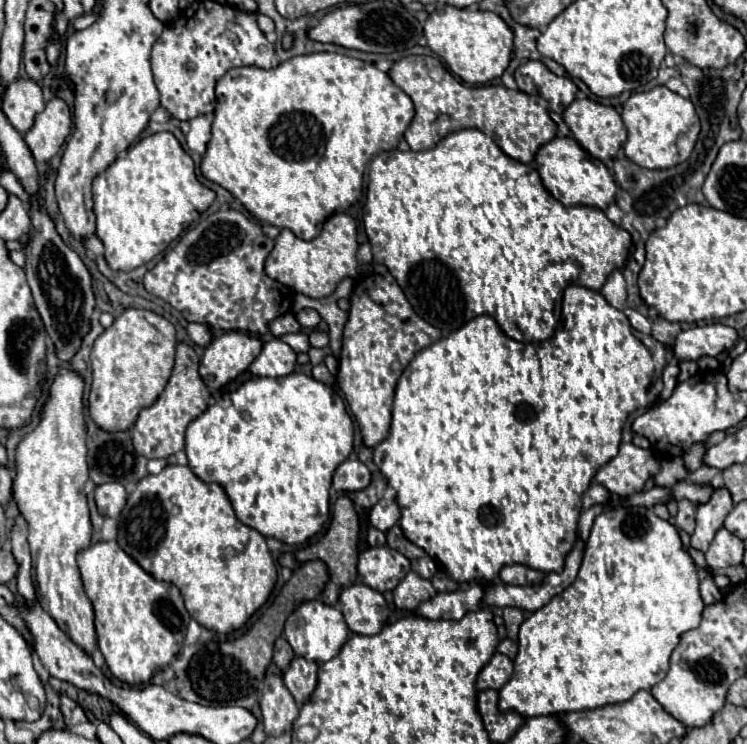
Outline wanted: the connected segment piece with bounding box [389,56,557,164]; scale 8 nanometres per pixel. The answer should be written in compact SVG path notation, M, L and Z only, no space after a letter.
M407 56L389 70L391 80L413 100L415 118L405 132L411 150L429 150L455 130L477 128L485 132L507 156L529 164L537 150L555 138L557 124L549 116L549 104L541 96L527 96L503 85L467 86L455 80L433 56Z

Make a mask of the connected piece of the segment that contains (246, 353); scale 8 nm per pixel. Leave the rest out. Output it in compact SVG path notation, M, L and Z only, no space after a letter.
M225 332L215 338L201 358L199 374L203 382L217 390L237 378L261 352L261 340L243 332Z

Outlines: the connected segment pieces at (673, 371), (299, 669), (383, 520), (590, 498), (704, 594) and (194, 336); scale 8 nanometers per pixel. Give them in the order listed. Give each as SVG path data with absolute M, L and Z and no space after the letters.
M667 364L665 370L663 370L665 388L661 392L661 400L667 400L673 394L673 388L677 386L677 376L679 376L679 366L677 364Z
M295 658L283 672L283 682L299 706L305 704L305 696L309 696L309 692L317 686L317 668L317 662Z
M387 488L385 496L371 508L369 512L369 520L371 524L381 530L381 532L387 532L389 528L393 528L399 520L399 506L397 506L397 500L395 500L395 492L391 488Z
M593 482L583 496L583 508L591 508L593 504L605 504L609 498L611 498L611 492L605 486Z
M705 578L703 582L701 582L701 598L703 598L703 602L709 606L709 604L715 604L717 600L719 600L719 588L715 586L715 582L713 582L713 578Z
M191 322L191 324L187 326L187 332L189 332L189 338L191 338L197 346L207 346L207 344L211 342L211 338L213 338L209 326L197 324L197 322Z

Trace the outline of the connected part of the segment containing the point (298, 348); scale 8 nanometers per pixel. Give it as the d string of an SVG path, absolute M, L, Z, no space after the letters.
M295 332L295 334L285 334L281 336L283 342L287 342L295 352L307 352L311 346L309 346L309 336L307 332Z

